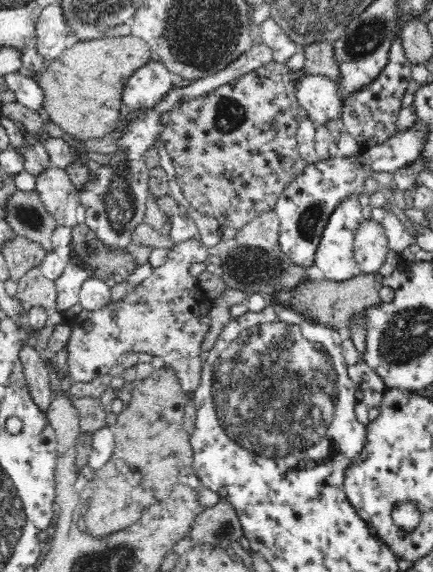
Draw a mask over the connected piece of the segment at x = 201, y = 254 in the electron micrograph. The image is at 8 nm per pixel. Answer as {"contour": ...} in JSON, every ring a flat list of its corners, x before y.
{"contour":[[197,238,185,240,176,244,165,252,164,264,154,268,149,278,143,280,131,293,127,293,120,301,110,301,102,309,83,309,75,318,75,327,68,342,67,372,74,383,87,384,97,377,108,374,110,368,119,362,123,352,147,352,152,356,161,356,165,365,170,365,176,375,184,393,194,392,199,387,201,374,201,340,209,330,209,312,213,308,213,299,205,296,200,289,197,278,189,274,190,267,201,261,206,262,209,247]]}

